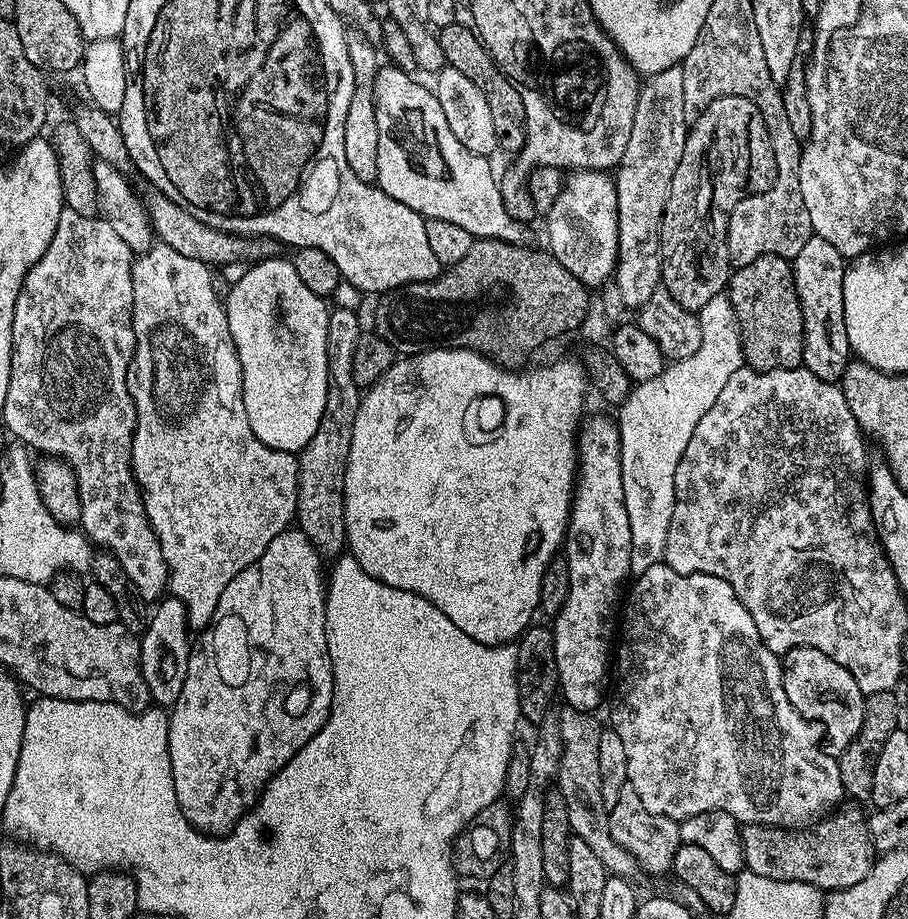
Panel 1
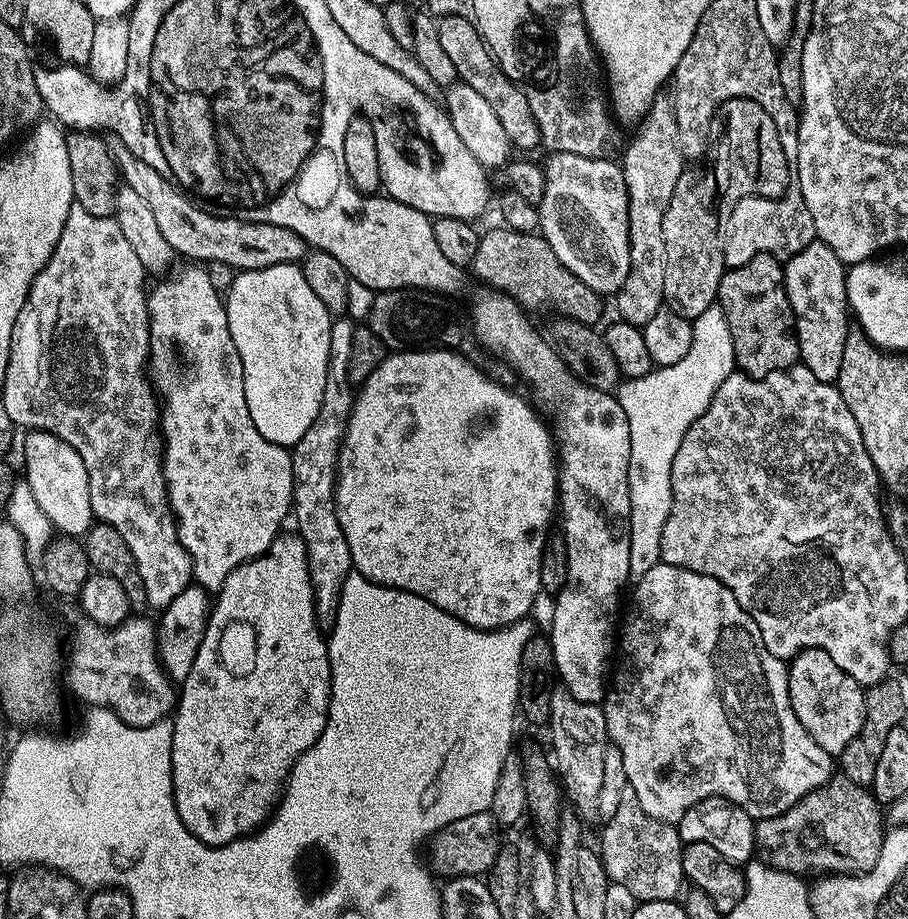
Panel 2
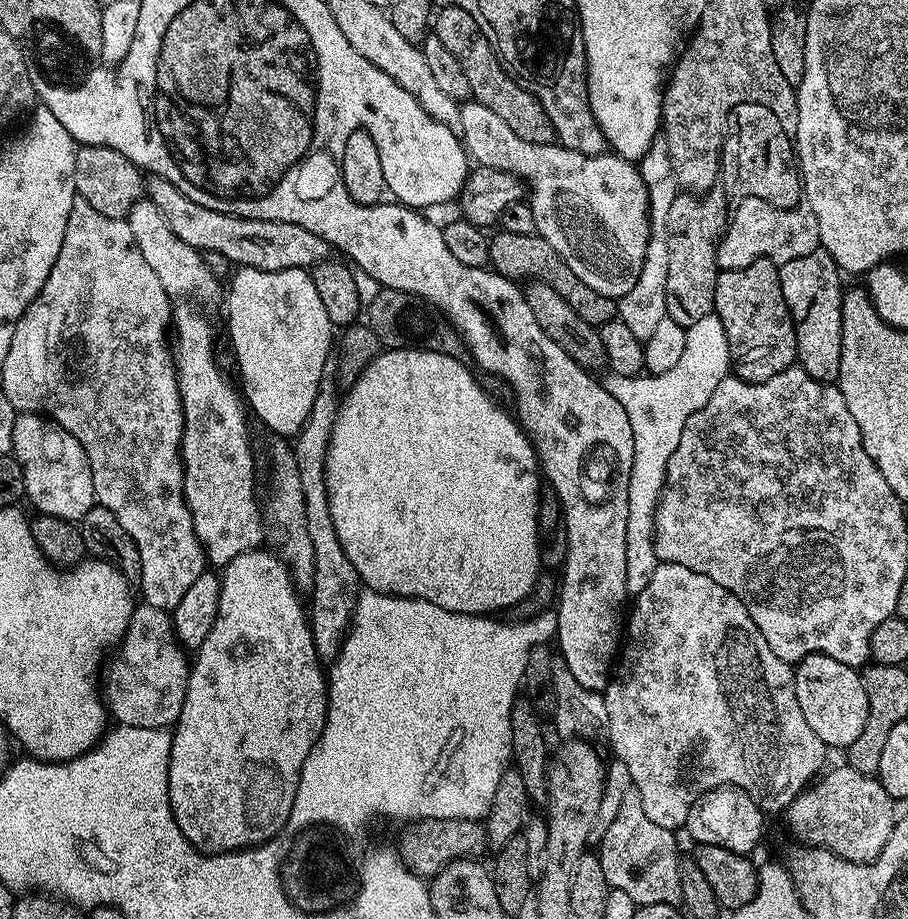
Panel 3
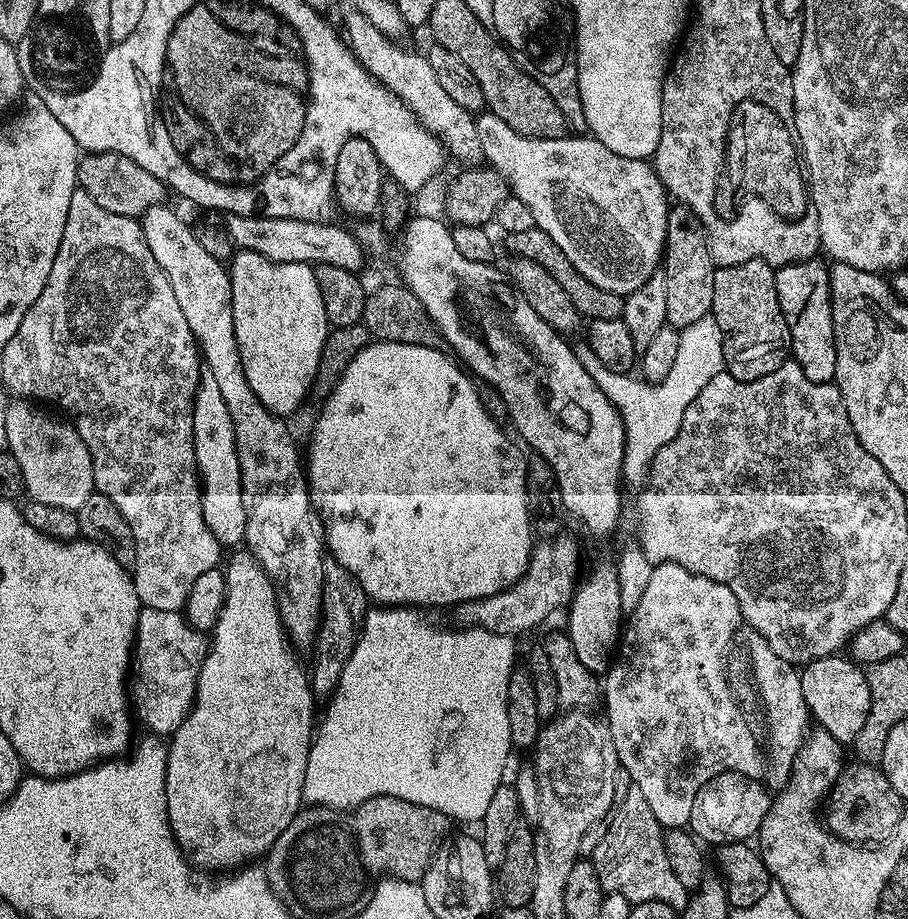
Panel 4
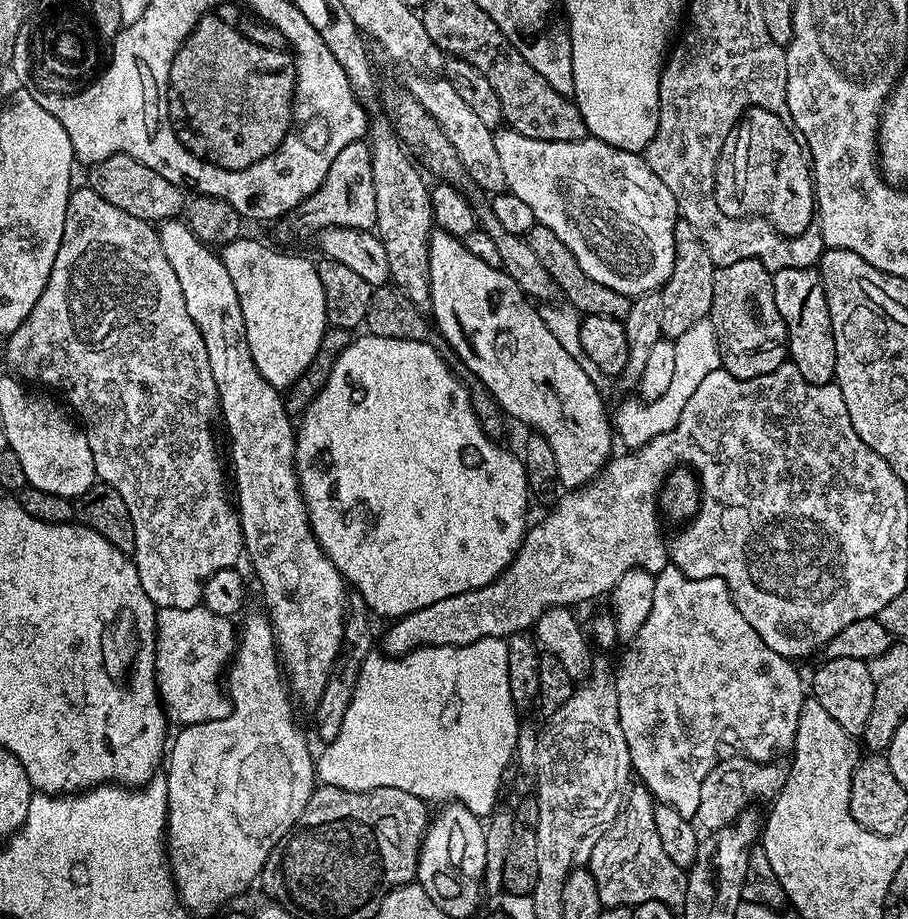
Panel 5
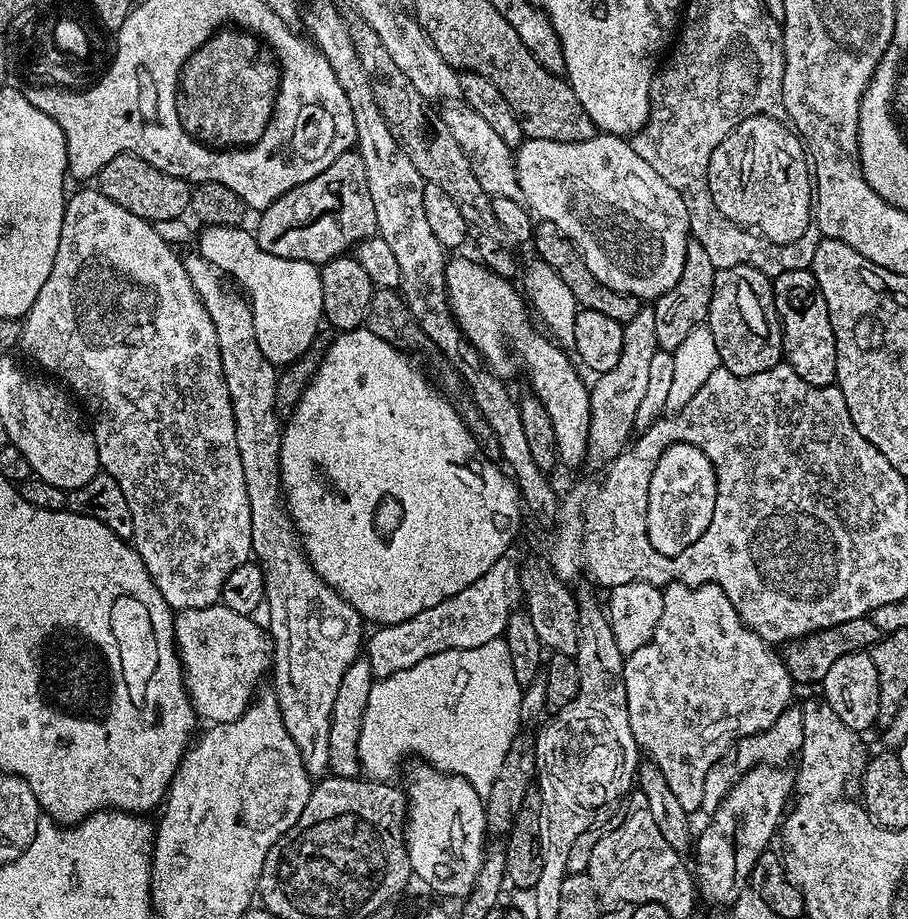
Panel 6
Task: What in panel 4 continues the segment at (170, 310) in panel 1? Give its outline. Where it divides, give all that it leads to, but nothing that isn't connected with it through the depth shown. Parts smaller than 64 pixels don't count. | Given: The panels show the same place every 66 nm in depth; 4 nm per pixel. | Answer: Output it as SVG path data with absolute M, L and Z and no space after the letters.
M207 374L201 375L200 386L196 389L192 402L192 437L208 528L221 545L243 545L246 534L246 506L242 502L242 474L238 462L234 422L230 418L230 410L226 410L226 401L218 390L218 382L214 382L214 378Z

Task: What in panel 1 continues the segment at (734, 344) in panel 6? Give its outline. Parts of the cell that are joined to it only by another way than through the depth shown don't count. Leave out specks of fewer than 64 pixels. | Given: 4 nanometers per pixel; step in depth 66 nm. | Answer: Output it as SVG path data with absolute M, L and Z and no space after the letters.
M774 254L754 258L754 262L736 268L729 275L726 294L738 318L747 367L757 372L801 367L804 359L804 319L789 261Z

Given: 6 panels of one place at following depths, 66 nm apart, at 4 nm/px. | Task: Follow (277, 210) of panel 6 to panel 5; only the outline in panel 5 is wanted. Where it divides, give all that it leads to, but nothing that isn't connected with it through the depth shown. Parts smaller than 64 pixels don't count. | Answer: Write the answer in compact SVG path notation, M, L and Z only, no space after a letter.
M355 140L346 145L338 158L330 162L330 170L322 186L295 209L291 217L293 230L319 234L326 228L375 229L374 176L371 174L371 162L371 150L364 140Z

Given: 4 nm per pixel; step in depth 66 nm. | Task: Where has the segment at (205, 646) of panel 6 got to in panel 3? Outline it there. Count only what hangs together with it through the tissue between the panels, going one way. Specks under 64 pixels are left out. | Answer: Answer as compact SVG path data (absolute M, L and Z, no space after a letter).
M137 603L116 654L108 668L108 692L106 688L111 719L120 726L171 729L180 717L190 671L189 657L184 657L185 649L176 639L171 615L163 608Z

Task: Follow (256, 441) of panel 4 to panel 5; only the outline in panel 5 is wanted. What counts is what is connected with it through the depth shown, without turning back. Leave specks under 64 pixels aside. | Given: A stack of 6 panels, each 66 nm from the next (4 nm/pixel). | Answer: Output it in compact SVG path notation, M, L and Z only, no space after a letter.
M173 218L170 220L165 220L163 223L159 225L158 228L160 234L160 245L162 246L162 254L166 254L166 262L170 262L170 267L174 269L175 276L178 277L178 286L182 286L182 298L186 298L186 310L190 313L190 318L194 318L194 326L198 326L198 330L202 334L202 340L206 342L206 355L210 358L210 370L214 373L214 386L218 390L218 402L220 403L220 407L218 409L219 415L224 416L224 428L228 431L228 436L232 439L232 468L230 464L230 480L236 483L236 492L234 488L234 507L240 518L240 529L242 530L242 534L244 535L244 550L246 553L246 560L249 560L252 563L252 568L256 571L256 580L260 583L260 592L264 595L264 604L263 607L266 609L266 615L268 617L268 621L272 623L272 633L274 634L274 638L276 639L276 650L280 653L280 663L282 665L282 671L286 677L286 683L290 689L291 695L294 697L295 703L297 705L305 704L308 707L308 710L315 709L316 703L322 698L322 690L326 690L326 682L330 678L330 674L332 673L332 666L335 664L338 657L340 657L340 647L342 646L342 642L344 641L344 625L346 623L346 591L344 592L344 588L346 589L346 581L343 576L341 576L338 569L332 565L327 555L325 555L322 550L320 544L316 540L316 535L312 533L312 527L310 526L310 522L308 521L308 508L304 505L304 495L300 492L300 483L298 482L298 478L296 477L296 428L294 427L293 417L288 415L288 411L284 408L284 396L281 395L277 389L274 389L270 386L270 382L266 382L266 378L262 378L262 374L258 374L258 366L254 366L254 358L250 358L250 346L246 342L246 322L242 322L242 306L238 302L238 290L234 290L234 281L230 279L230 274L226 271L226 266L220 260L219 255L209 245L204 244L199 240L198 237L192 233L191 229L188 227L187 223L183 219Z

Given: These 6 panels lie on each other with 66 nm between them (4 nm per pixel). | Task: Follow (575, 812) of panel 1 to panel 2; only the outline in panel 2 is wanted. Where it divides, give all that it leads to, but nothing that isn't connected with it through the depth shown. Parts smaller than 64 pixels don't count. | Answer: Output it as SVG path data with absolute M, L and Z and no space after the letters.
M563 685L553 687L550 702L548 730L552 740L554 766L563 784L562 788L575 810L586 820L598 818L600 789L602 787L603 752L608 745L608 731L601 705L578 702Z

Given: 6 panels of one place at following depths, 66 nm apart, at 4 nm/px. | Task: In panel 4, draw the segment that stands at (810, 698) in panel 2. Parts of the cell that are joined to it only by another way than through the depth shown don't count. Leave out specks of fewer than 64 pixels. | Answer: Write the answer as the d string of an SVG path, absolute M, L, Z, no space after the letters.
M833 654L808 661L799 669L799 673L802 698L811 719L841 745L851 745L858 730L862 730L866 723L866 714L870 714L870 686L865 669L847 655Z

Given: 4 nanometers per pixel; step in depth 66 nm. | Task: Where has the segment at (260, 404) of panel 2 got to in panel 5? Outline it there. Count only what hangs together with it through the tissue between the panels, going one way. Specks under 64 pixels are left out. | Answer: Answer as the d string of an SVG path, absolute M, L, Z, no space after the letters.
M246 238L225 244L218 255L234 281L234 290L238 290L242 322L246 322L246 342L258 374L272 388L287 390L306 366L314 362L314 354L318 354L318 346L330 327L326 318L326 294L322 294L316 264L304 256L291 256L267 248L260 240Z

